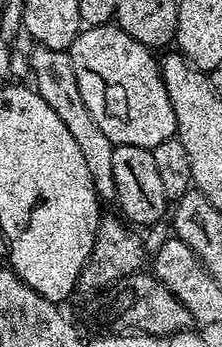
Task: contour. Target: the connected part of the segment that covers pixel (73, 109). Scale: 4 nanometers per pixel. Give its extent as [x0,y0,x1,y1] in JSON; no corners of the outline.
[30,45,117,203]

